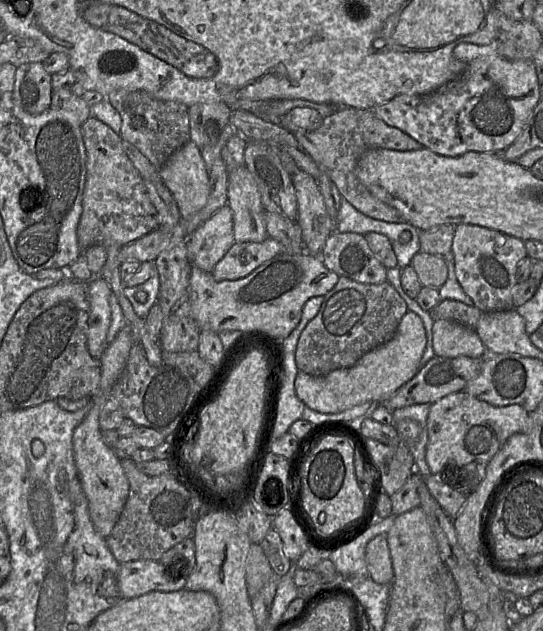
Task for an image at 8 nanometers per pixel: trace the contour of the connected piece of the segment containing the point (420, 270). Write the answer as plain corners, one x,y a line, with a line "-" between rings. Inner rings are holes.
420,251
414,255
410,265
416,271
423,287
439,289
447,280
448,267
443,256

